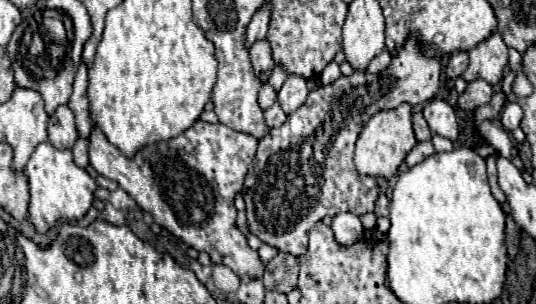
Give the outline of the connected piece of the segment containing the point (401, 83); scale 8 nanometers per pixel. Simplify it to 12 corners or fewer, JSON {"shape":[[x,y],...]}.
{"shape":[[408,40],[382,74],[310,92],[260,140],[250,232],[300,256],[312,224],[372,212],[388,180],[354,142],[376,112],[440,90]]}

